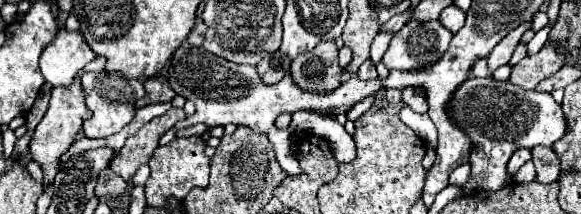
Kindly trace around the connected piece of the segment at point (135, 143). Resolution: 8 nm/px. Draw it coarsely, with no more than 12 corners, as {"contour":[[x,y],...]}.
{"contour":[[171,108],[127,138],[109,168],[129,182],[183,118]]}

